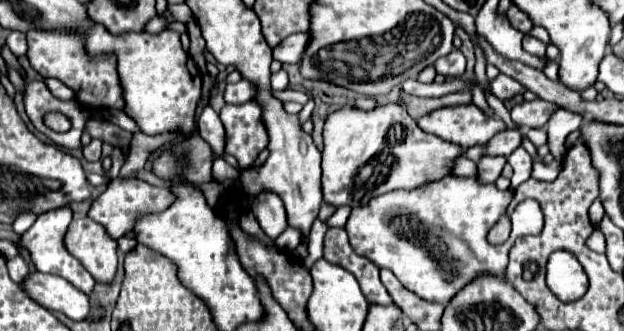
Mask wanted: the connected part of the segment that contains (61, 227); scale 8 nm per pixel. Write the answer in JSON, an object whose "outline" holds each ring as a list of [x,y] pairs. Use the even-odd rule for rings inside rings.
{"outline":[[[61,207],[61,209],[55,209],[55,211],[41,213],[33,223],[33,227],[27,233],[21,235],[21,243],[31,251],[31,259],[35,263],[37,271],[64,277],[69,283],[73,283],[75,287],[79,287],[83,293],[89,295],[95,287],[95,281],[93,281],[91,273],[85,271],[85,267],[63,245],[63,237],[65,237],[65,231],[67,231],[69,223],[71,223],[71,209],[69,207]]]}

